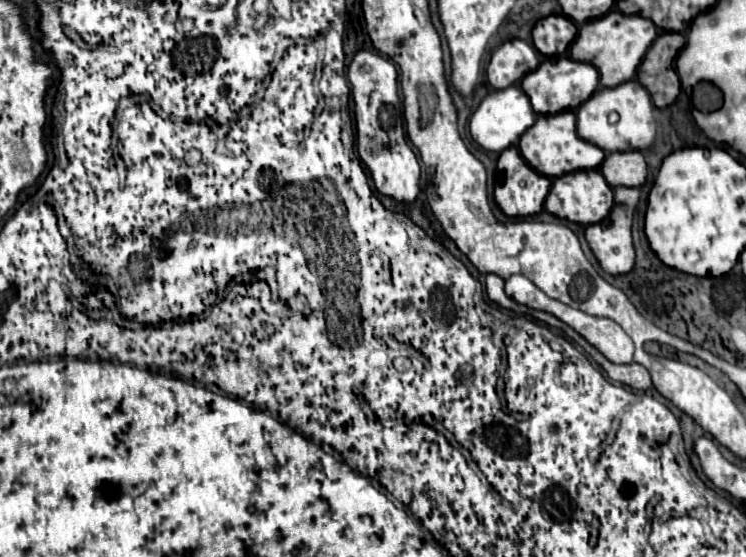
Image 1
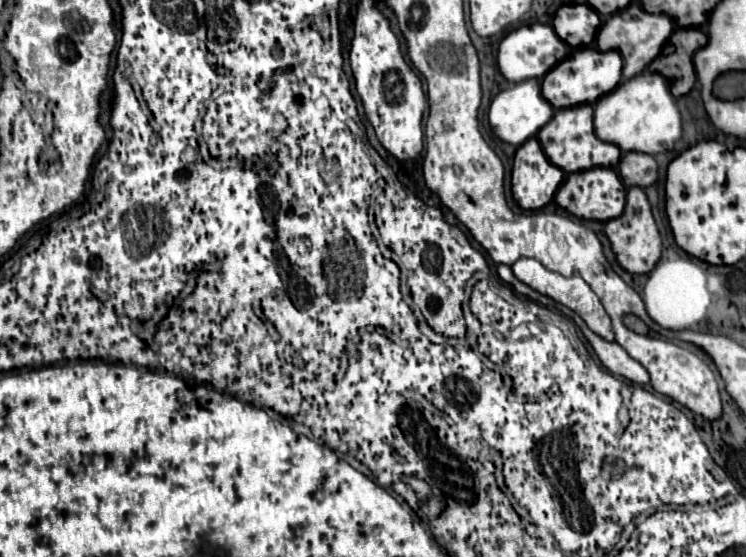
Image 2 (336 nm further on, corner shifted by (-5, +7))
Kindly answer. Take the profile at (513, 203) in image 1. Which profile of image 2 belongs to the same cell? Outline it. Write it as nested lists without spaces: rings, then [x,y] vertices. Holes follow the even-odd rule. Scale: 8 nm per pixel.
[[[536,138],[526,140],[516,150],[512,168],[512,194],[514,200],[526,210],[546,206],[564,180],[564,172],[550,164]]]

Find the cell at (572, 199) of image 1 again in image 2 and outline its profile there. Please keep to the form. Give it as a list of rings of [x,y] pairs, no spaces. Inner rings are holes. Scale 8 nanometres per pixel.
[[[590,168],[586,172],[574,172],[568,174],[562,188],[556,192],[556,202],[568,210],[570,214],[584,218],[584,220],[598,220],[608,222],[612,218],[618,218],[626,204],[626,188],[612,168]]]

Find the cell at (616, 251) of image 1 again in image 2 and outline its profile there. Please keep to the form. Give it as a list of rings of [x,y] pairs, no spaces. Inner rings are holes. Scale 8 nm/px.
[[[642,188],[626,190],[626,208],[622,216],[606,222],[606,236],[612,242],[612,250],[616,252],[620,266],[630,274],[648,274],[656,266],[662,252],[662,240],[660,240],[660,232],[654,222],[648,198]]]

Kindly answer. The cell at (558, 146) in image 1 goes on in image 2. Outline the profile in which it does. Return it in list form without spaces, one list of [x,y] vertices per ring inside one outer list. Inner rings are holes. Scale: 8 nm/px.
[[[588,104],[574,106],[574,108],[560,108],[554,114],[554,120],[550,120],[550,124],[546,124],[546,128],[542,128],[542,132],[538,134],[542,150],[546,152],[550,162],[562,168],[566,174],[580,172],[580,170],[594,168],[594,166],[614,168],[622,156],[622,150],[618,146],[606,144],[596,136],[592,114],[594,110]]]

